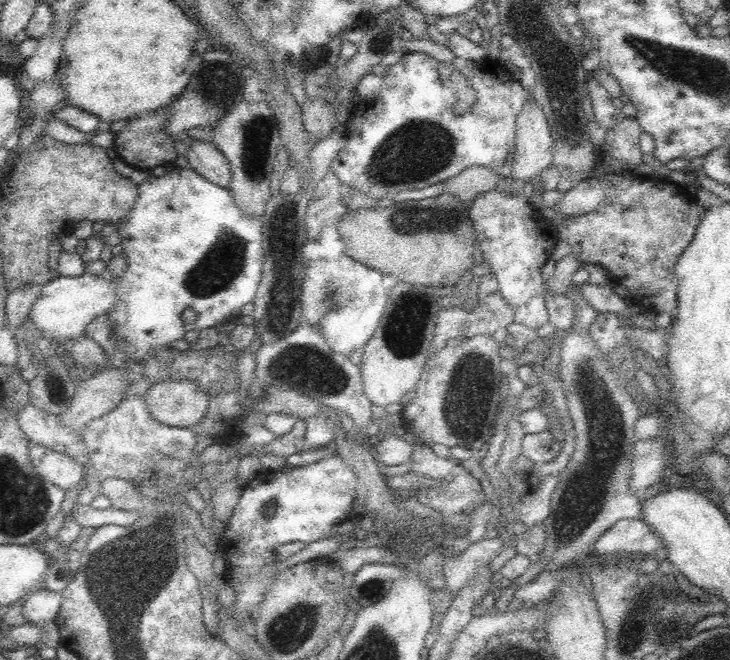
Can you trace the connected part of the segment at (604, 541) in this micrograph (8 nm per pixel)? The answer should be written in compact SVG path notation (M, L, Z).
M642 518L622 519L601 534L595 544L595 554L609 556L612 554L653 555L655 550L664 547L662 539Z

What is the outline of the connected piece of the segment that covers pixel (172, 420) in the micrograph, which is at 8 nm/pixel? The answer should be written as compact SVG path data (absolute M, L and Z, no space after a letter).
M169 378L154 383L141 400L158 422L176 428L193 427L208 410L208 395L204 389L188 380Z

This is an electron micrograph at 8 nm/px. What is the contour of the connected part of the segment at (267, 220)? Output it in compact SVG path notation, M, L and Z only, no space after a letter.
M279 193L271 195L271 199L265 206L262 216L262 233L263 233L263 253L266 254L266 262L263 262L262 274L258 290L255 294L252 312L253 327L255 336L260 338L261 342L272 342L276 338L284 338L302 322L302 306L300 306L300 284L304 278L304 256L302 247L308 241L305 228L305 212L308 202L312 196L284 195Z

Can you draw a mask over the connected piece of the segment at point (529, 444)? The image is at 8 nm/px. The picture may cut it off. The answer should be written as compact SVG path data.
M549 429L536 434L528 434L521 441L521 451L526 458L536 464L552 462L563 448L562 439L555 438Z

